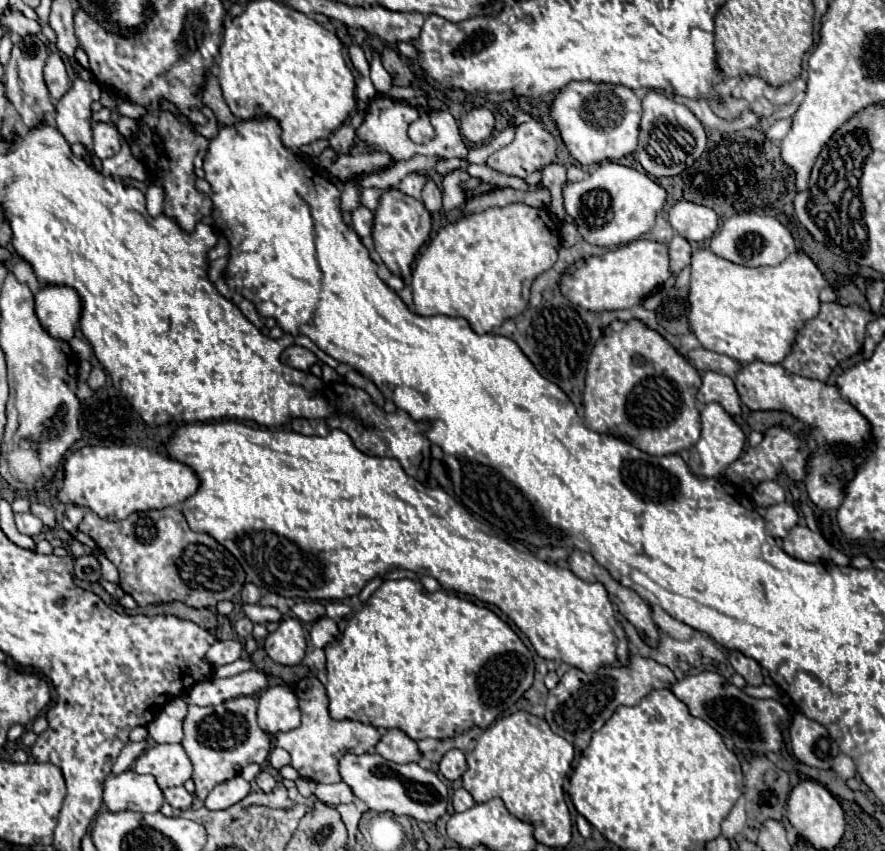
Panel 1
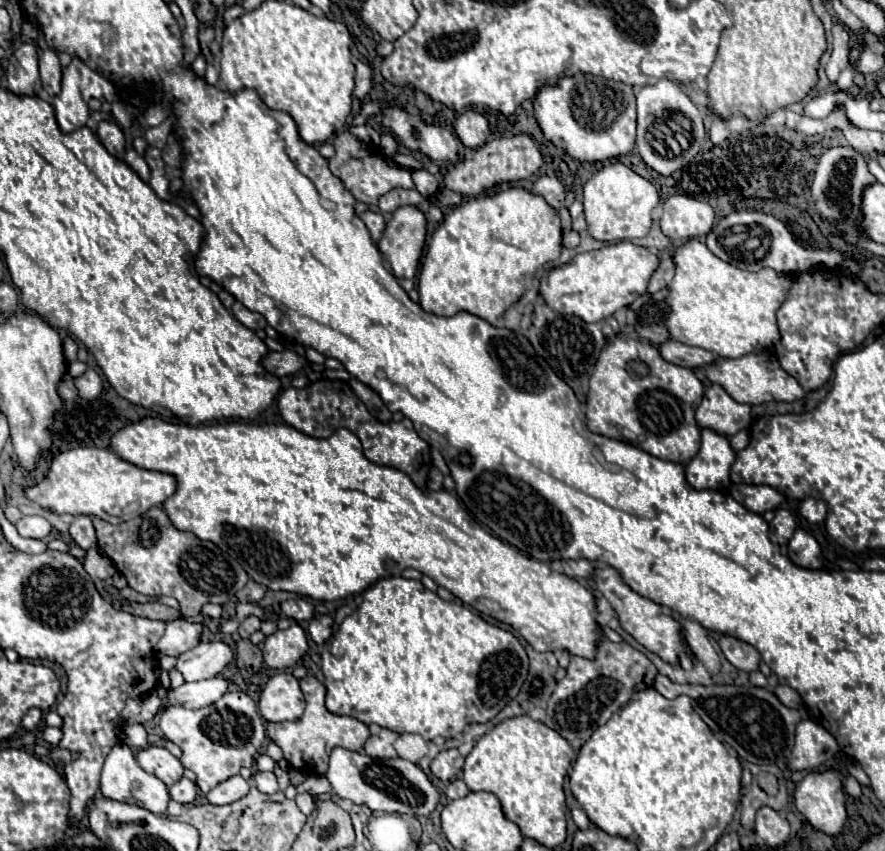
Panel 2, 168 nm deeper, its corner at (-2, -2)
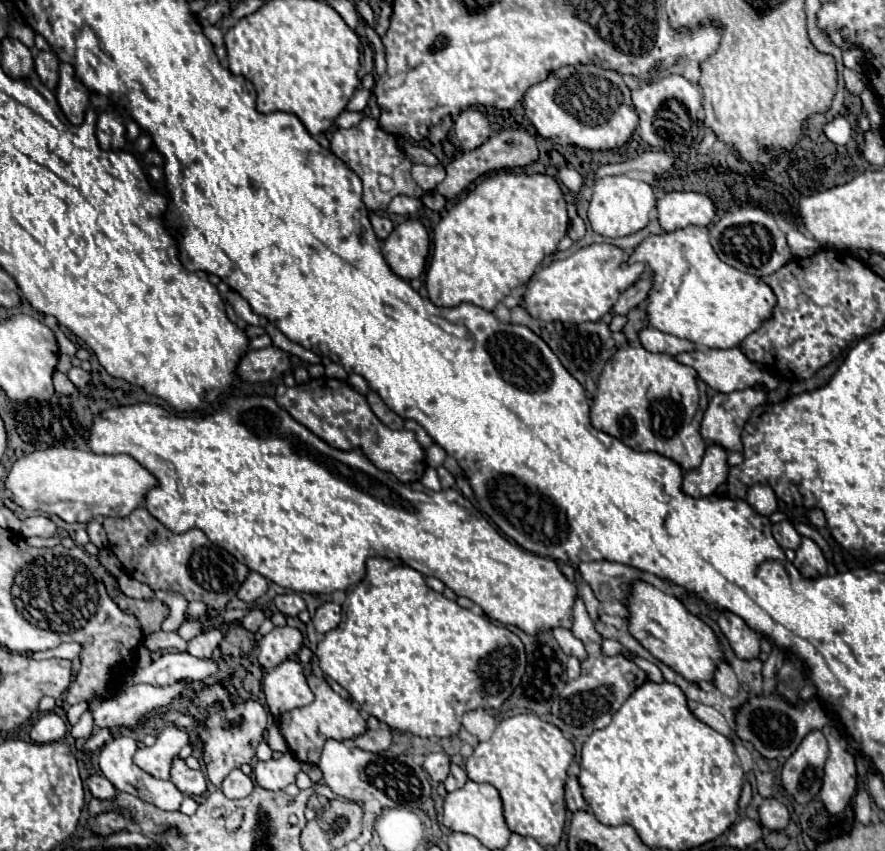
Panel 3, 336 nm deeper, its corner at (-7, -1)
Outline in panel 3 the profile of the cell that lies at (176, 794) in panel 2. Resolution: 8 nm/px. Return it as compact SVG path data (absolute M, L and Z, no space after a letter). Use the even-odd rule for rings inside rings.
M174 757L170 769L170 781L178 785L184 795L202 795L206 791L206 775L200 769L190 769L184 759Z

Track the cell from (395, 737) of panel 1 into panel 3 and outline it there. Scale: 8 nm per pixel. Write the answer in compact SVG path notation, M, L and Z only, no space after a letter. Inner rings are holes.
M378 727L374 731L366 731L358 737L352 739L352 743L364 751L372 751L372 753L380 753L384 749L390 747L392 743L392 735L390 735L390 729L388 727Z

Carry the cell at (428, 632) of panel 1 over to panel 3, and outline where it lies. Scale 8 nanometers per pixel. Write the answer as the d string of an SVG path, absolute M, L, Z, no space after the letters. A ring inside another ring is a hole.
M370 557L366 561L366 577L348 593L344 619L318 643L316 657L320 669L338 681L366 713L392 729L428 739L458 733L464 711L478 707L498 709L518 687L526 667L524 645L512 631L494 625L484 615L462 609L430 589L422 573L386 557Z

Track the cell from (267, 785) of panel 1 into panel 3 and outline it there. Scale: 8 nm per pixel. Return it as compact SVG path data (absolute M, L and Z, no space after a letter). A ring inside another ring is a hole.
M284 753L282 759L258 761L254 767L254 779L264 789L280 791L286 785L294 783L294 777L300 771L300 765L302 763L292 753Z

